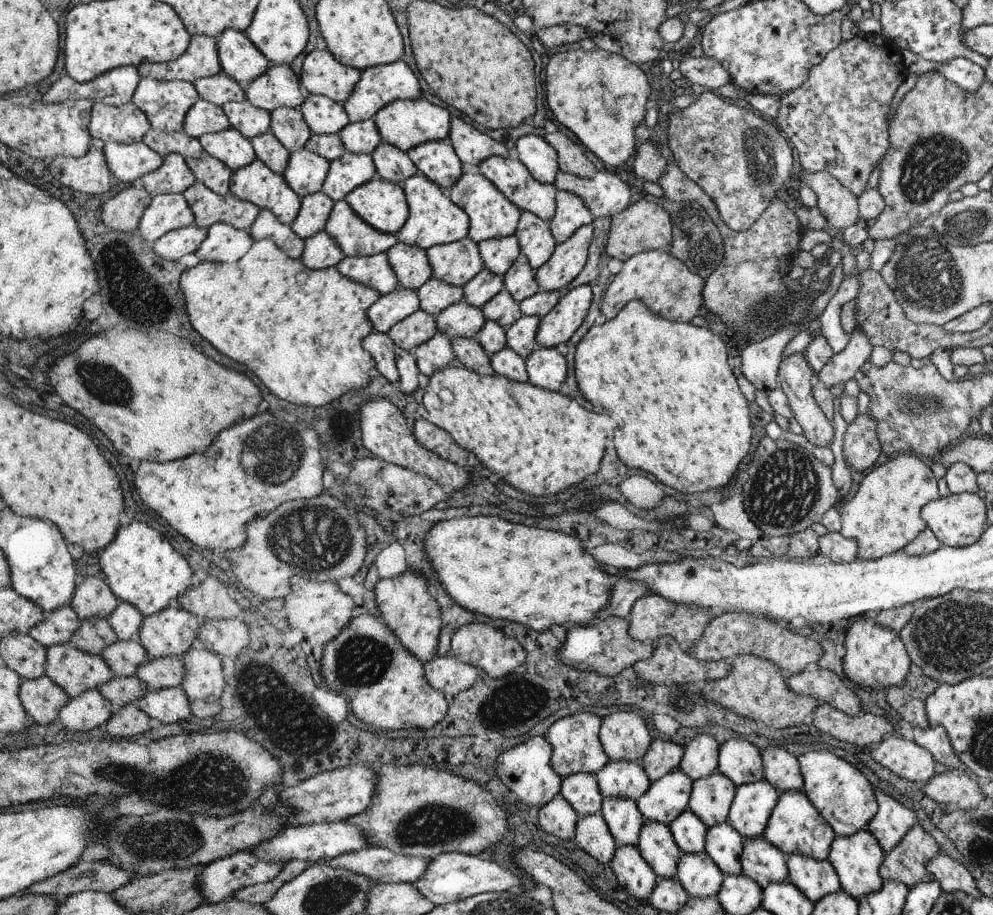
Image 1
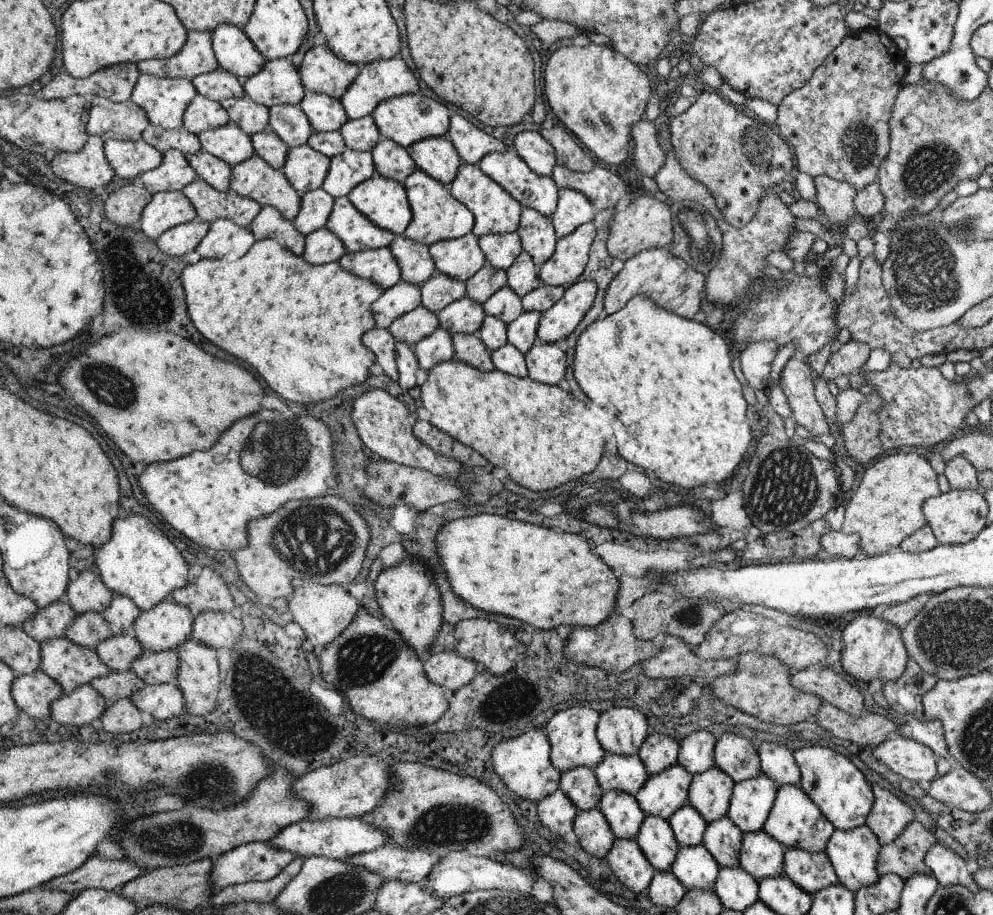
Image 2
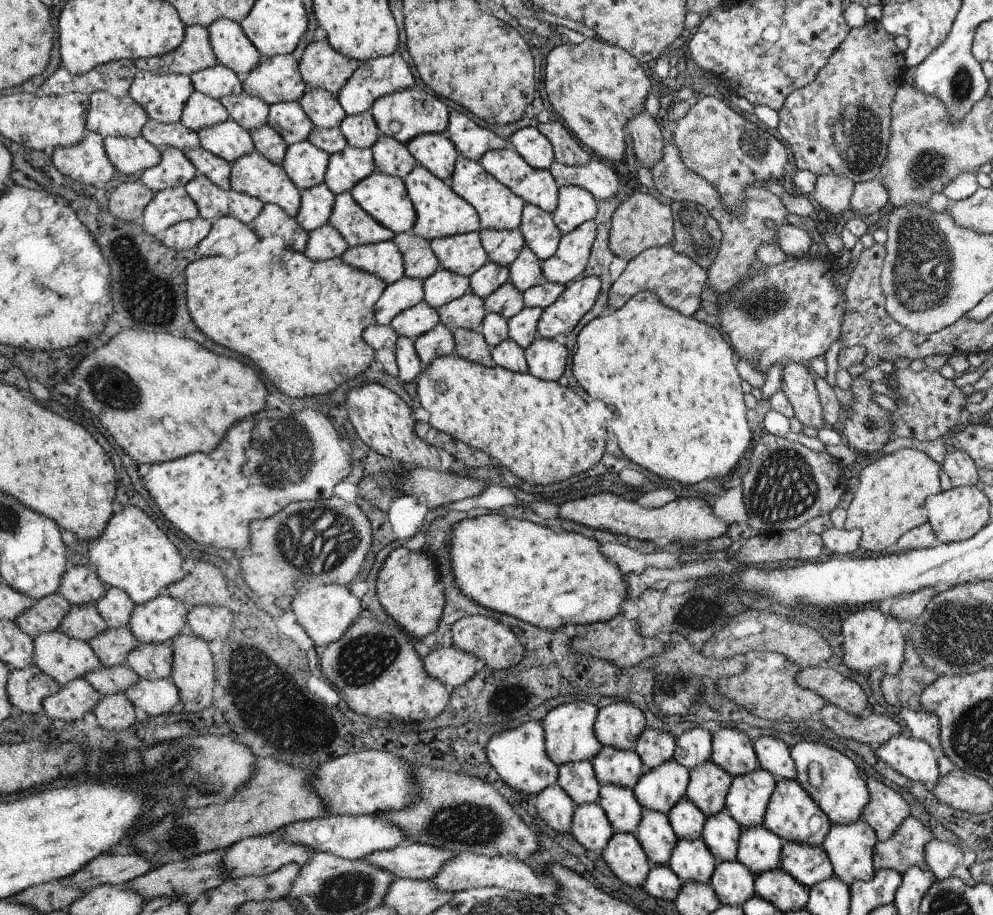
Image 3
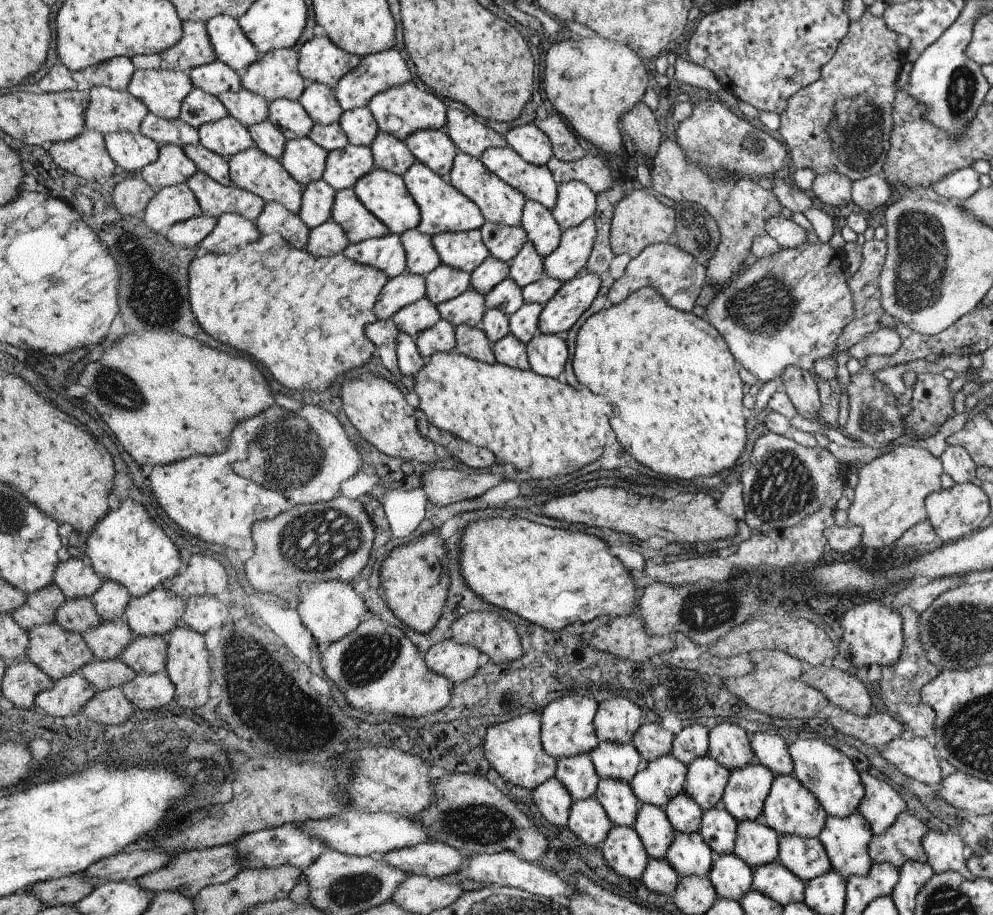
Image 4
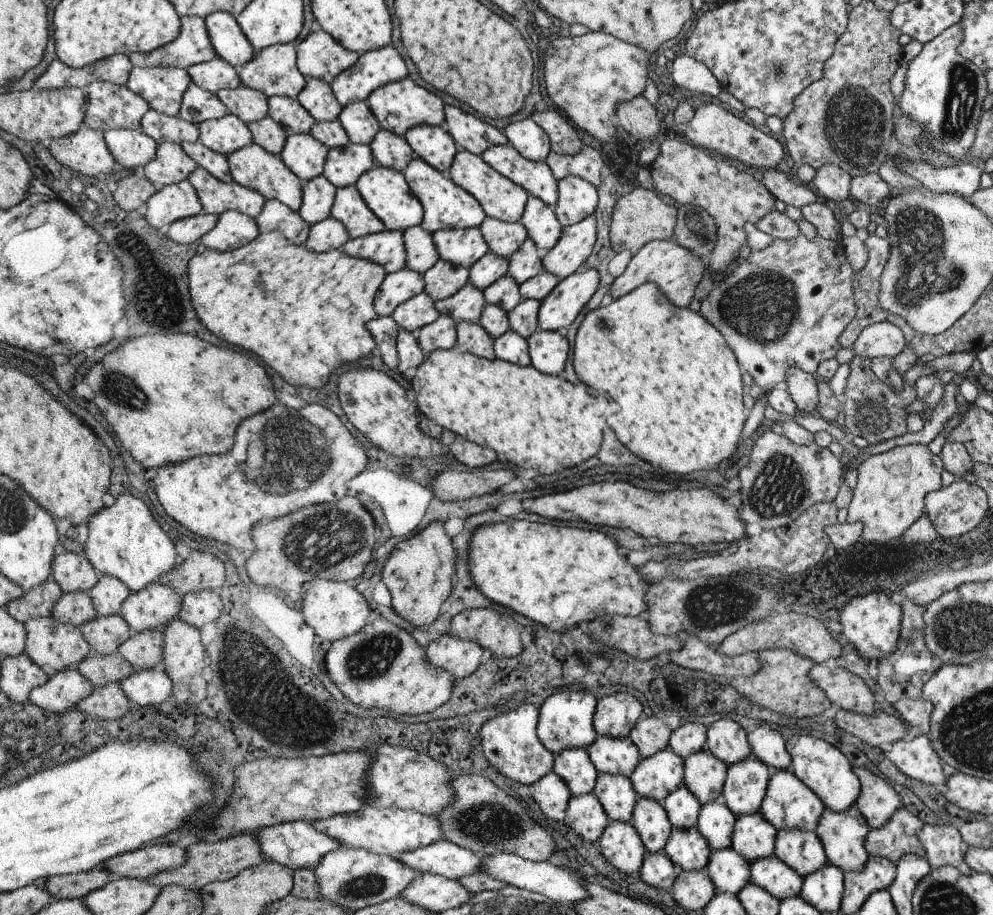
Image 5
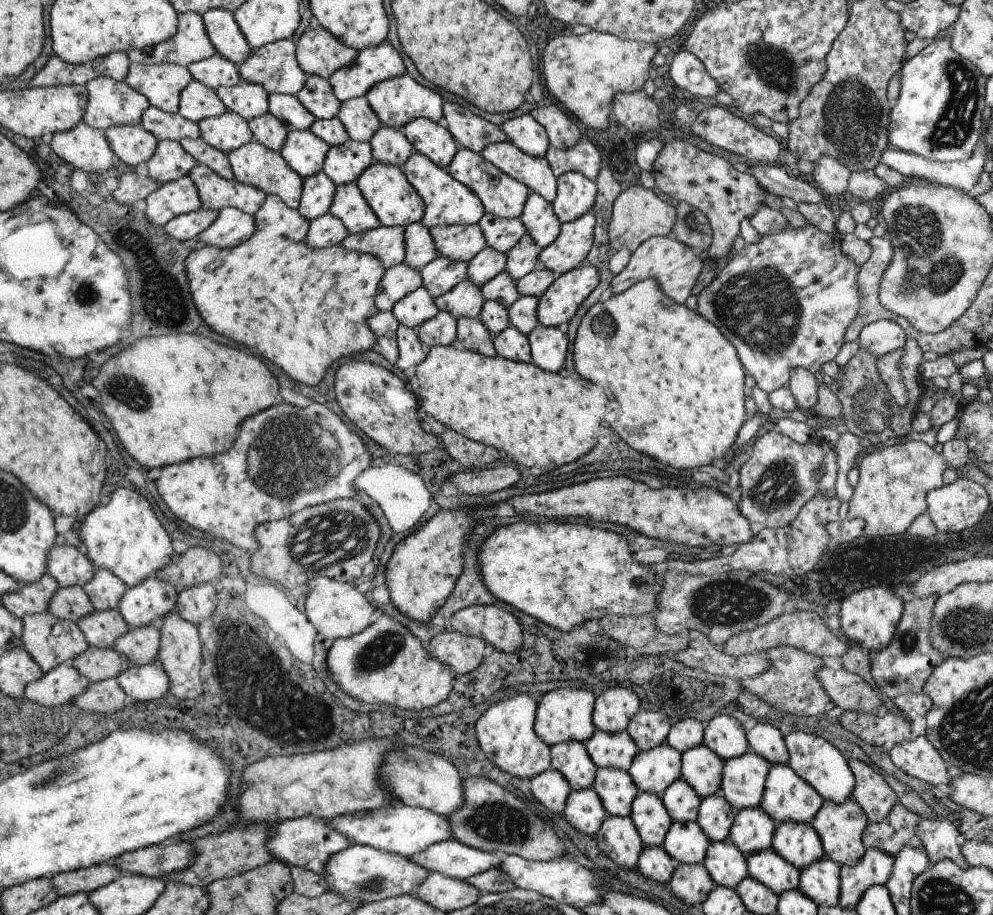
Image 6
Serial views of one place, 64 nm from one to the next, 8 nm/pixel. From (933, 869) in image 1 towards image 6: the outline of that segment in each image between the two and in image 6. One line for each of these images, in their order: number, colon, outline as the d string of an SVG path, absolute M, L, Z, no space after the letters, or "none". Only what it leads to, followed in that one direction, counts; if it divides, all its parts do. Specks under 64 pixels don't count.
2: M935 842L933 846L929 846L925 850L925 868L929 870L929 874L935 878L935 882L939 886L947 886L947 884L961 884L963 888L977 892L977 886L973 882L973 876L967 872L963 858L951 850L945 848L943 844Z
3: M933 836L929 842L925 842L923 850L925 850L925 864L927 864L929 872L935 876L935 880L941 880L947 876L957 876L967 886L975 884L971 880L969 868L965 868L965 864L963 864L965 850L961 848L961 844L953 844L949 840L941 842Z
4: M927 828L927 834L923 834L921 838L921 846L927 856L927 864L933 868L933 874L953 870L959 872L965 880L973 878L973 874L967 868L967 860L963 858L965 844L953 830L941 834L933 828Z
5: M925 824L917 834L923 850L925 860L929 862L931 870L941 866L953 866L961 874L969 874L971 868L965 864L965 858L961 854L961 836L953 826L929 826Z
6: M921 818L921 822L915 828L915 836L921 840L921 848L927 852L931 866L939 860L951 860L963 870L969 866L961 854L961 846L957 846L957 830L953 828L953 822L943 818Z

